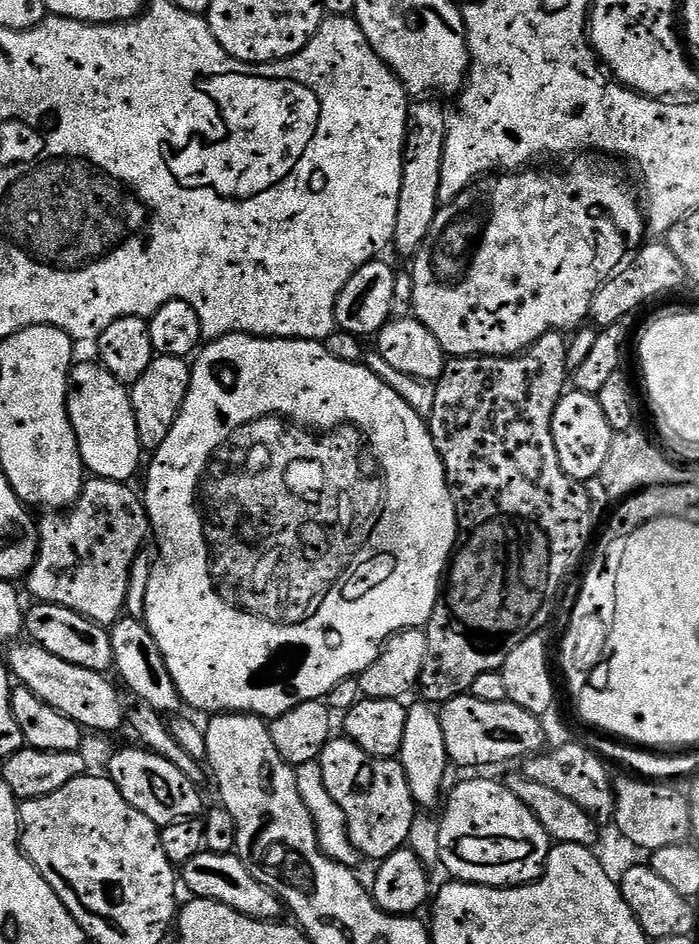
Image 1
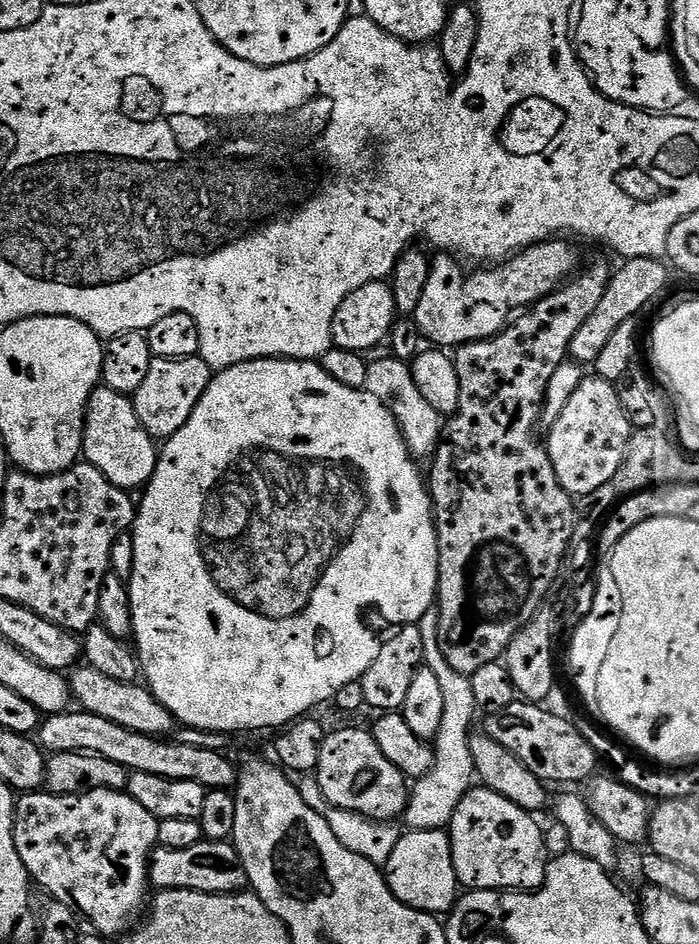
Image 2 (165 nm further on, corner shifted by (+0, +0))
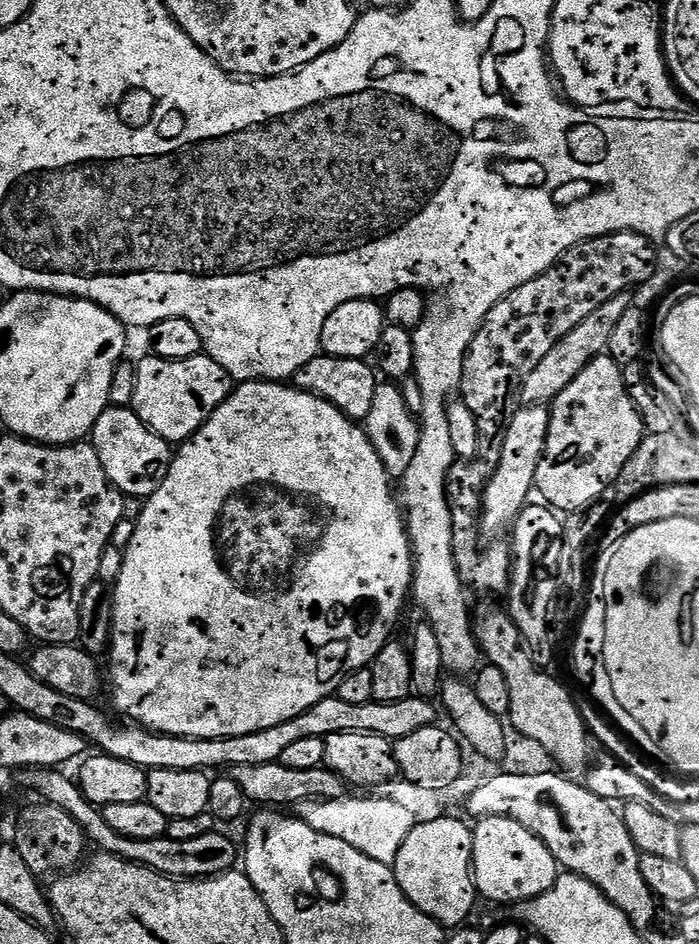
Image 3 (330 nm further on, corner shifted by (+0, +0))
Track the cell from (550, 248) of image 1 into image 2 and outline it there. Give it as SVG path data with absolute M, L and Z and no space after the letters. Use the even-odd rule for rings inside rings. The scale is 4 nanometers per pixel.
M553 238L485 271L488 272L485 276L467 276L453 257L447 254L437 255L437 260L431 261L426 290L422 290L422 302L418 302L414 317L416 325L420 328L421 337L425 341L433 340L436 343L433 345L441 349L452 350L461 344L469 344L475 340L485 340L490 336L495 336L504 329L505 324L509 323L508 308L523 310L528 305L538 302L543 296L555 292L561 284L565 283L566 277L573 271L572 263L576 260L576 252L570 245L564 243L568 242Z

